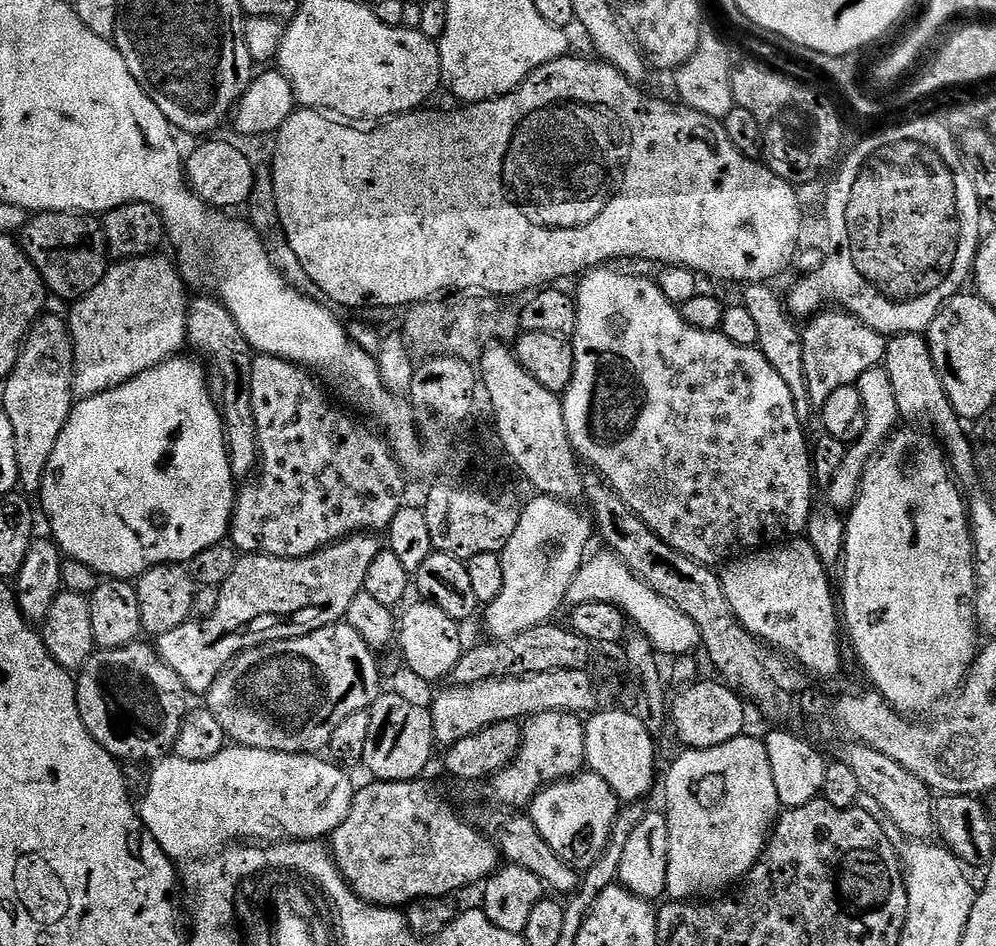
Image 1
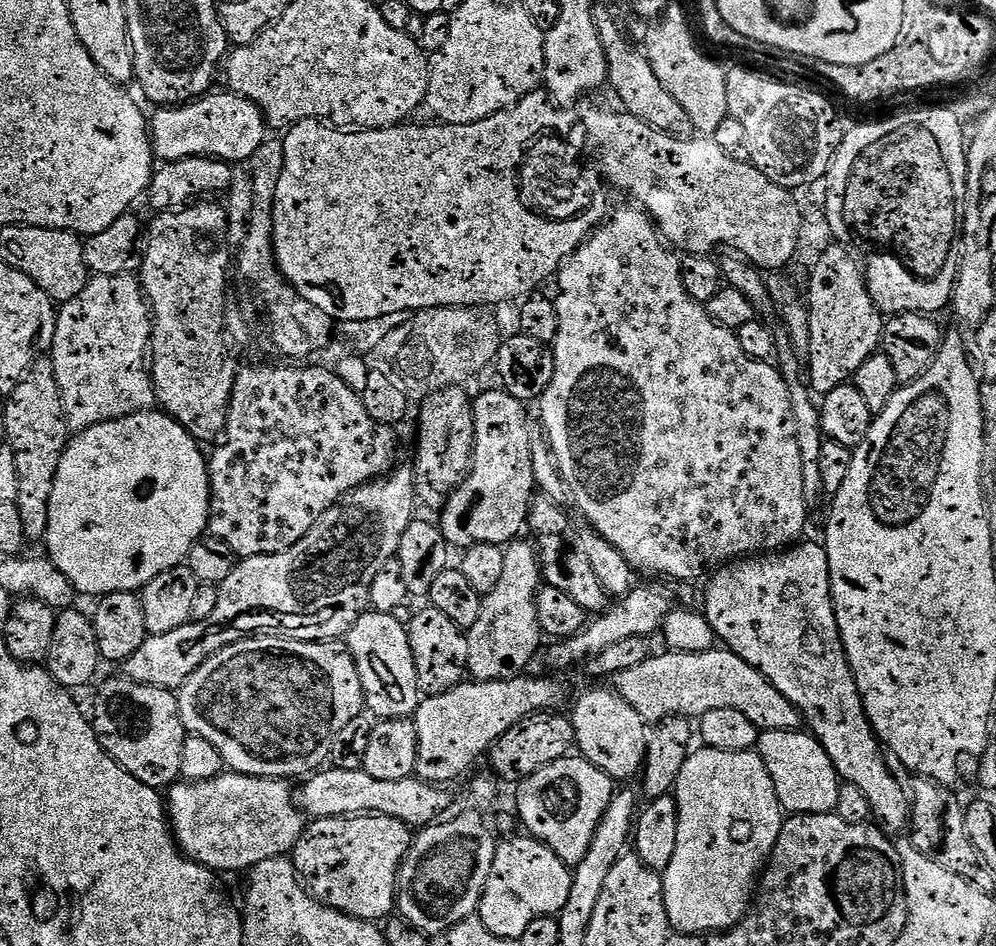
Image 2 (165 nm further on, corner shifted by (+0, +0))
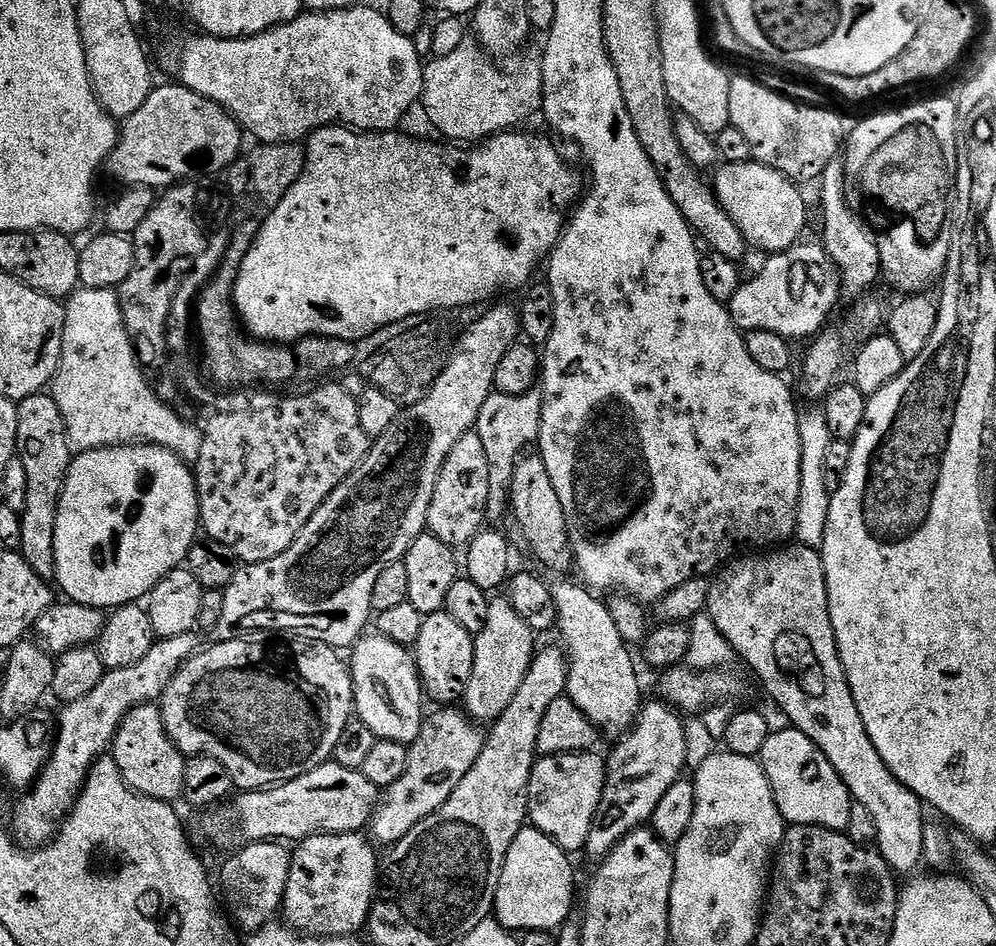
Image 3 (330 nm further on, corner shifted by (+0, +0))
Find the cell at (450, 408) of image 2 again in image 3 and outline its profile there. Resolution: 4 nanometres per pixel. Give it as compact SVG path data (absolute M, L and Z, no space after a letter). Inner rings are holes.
M470 431L457 442L454 450L446 458L440 471L438 482L434 486L434 498L430 498L427 531L437 536L453 550L463 549L485 527L484 520L489 519L488 499L490 498L490 462L486 450L482 447L482 438Z

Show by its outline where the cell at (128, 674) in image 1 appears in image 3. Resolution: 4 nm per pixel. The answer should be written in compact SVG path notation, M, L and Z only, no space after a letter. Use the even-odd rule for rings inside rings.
M155 703L140 704L121 722L116 737L112 740L110 755L128 787L138 794L155 800L179 801L184 794L186 757L168 737L164 719Z

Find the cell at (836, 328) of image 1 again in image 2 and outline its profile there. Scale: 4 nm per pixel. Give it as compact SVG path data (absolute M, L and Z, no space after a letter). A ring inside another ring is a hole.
M842 244L830 246L816 260L806 284L810 318L810 350L806 357L806 380L811 391L823 398L827 392L849 383L866 358L877 355L885 317L871 300L865 269Z

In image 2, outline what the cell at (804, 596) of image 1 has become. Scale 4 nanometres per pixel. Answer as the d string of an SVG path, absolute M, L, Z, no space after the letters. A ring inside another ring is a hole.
M796 542L791 546L767 554L752 554L747 558L733 560L721 567L719 570L711 573L710 579L707 581L708 589L704 592L704 605L702 611L704 616L710 622L710 626L714 630L717 641L727 651L738 654L738 658L742 658L746 662L750 662L750 666L757 668L764 677L776 687L786 699L802 714L802 720L810 729L811 735L816 737L816 741L823 746L826 754L830 758L830 762L834 762L837 774L840 775L841 781L845 784L853 784L859 790L864 792L865 800L871 808L871 815L880 819L879 827L885 833L900 832L909 827L912 819L912 806L910 803L909 793L902 785L896 781L894 773L888 769L888 764L884 761L886 757L885 749L879 740L876 739L876 733L872 730L872 725L868 723L868 716L864 713L864 703L860 697L860 691L856 685L854 674L850 670L850 662L846 658L846 650L842 646L842 638L838 630L838 622L836 621L836 611L832 605L832 583L830 582L830 566L828 565L828 555L824 549L823 543L804 544L805 542Z

